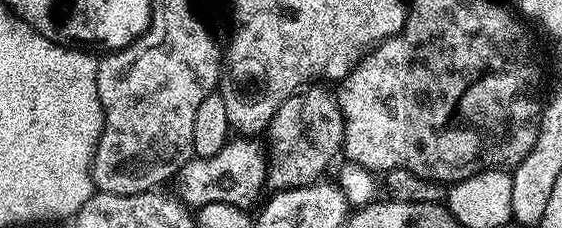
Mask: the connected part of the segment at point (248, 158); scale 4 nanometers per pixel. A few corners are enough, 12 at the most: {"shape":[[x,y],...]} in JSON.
{"shape":[[252,138],[196,156],[178,173],[196,210],[245,210],[265,195],[270,164]]}

